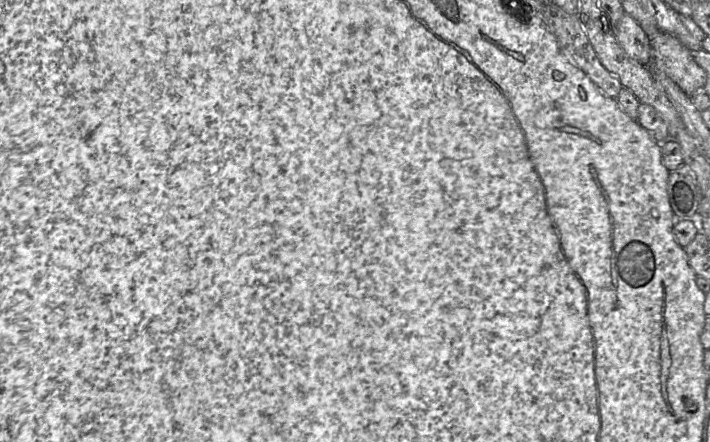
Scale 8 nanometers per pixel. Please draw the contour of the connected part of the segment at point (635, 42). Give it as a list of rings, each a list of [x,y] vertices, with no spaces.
[[[628,14],[614,24],[615,36],[624,51],[644,66],[652,62],[650,39],[639,23]]]

